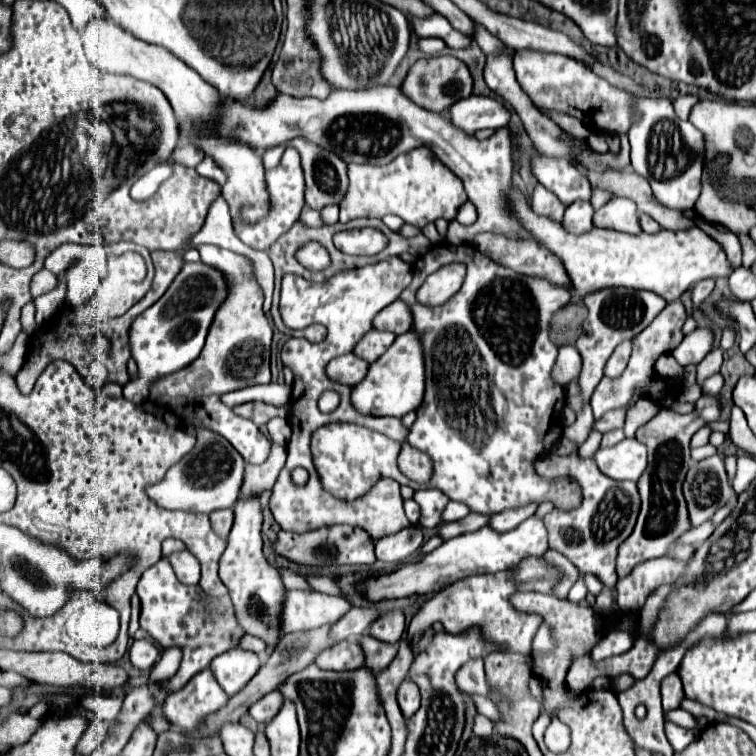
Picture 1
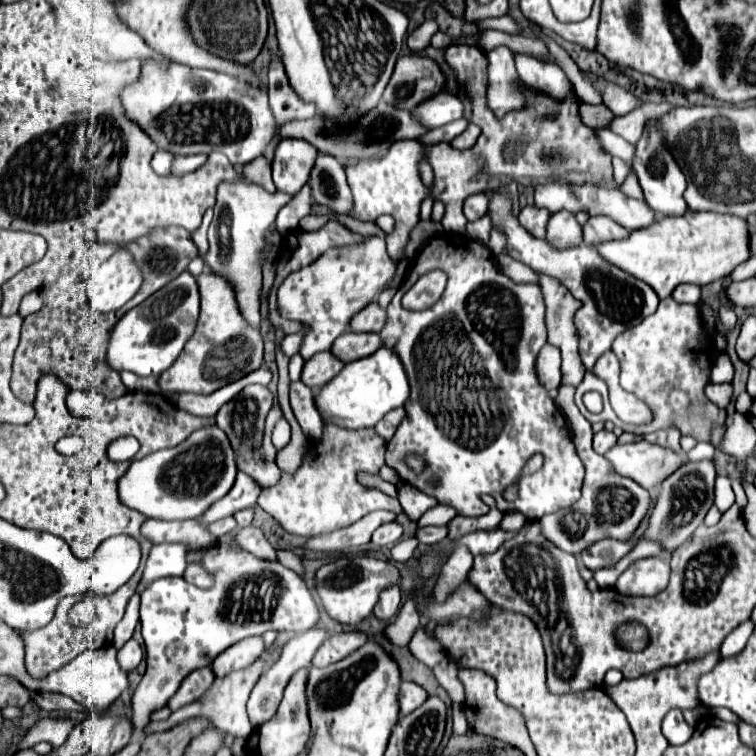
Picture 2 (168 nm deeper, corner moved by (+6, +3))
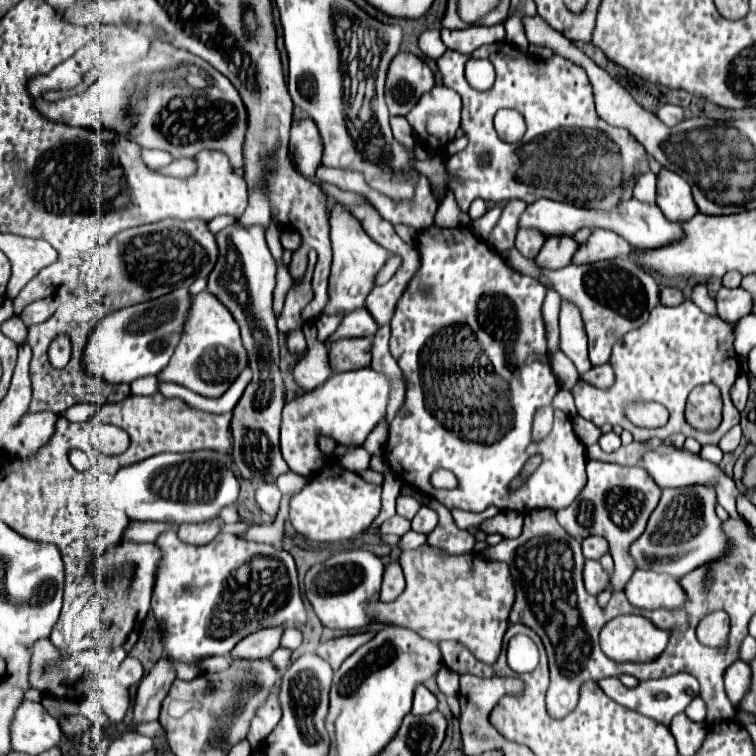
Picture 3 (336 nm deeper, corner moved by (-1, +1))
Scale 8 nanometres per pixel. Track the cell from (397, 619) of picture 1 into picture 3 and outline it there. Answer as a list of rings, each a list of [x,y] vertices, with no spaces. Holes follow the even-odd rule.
[[[392,561],[386,565],[384,569],[384,581],[382,581],[382,591],[380,591],[380,599],[382,601],[394,601],[400,593],[404,591],[404,575],[402,575],[402,567],[398,561]]]

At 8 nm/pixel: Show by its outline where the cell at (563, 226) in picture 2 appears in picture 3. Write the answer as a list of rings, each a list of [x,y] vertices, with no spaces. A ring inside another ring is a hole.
[[[550,237],[534,259],[542,269],[562,269],[572,261],[578,243],[572,237]]]

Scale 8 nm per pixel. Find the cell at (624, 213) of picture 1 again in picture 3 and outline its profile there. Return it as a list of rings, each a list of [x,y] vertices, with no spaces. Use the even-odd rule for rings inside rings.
[[[594,229],[590,239],[580,245],[572,257],[574,265],[590,265],[596,261],[616,259],[616,257],[628,257],[630,245],[620,235],[608,229]]]

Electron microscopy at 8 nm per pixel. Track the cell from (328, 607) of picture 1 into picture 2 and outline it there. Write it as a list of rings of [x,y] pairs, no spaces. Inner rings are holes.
[[[221,547],[191,551],[189,561],[199,561],[213,573],[215,585],[211,589],[199,589],[183,577],[161,577],[141,593],[147,673],[133,693],[129,713],[137,737],[145,735],[151,713],[167,705],[191,671],[211,665],[213,657],[233,643],[263,635],[265,631],[305,633],[319,621],[319,607],[309,587],[295,571],[285,569],[281,563],[255,559],[247,551],[221,551]]]

